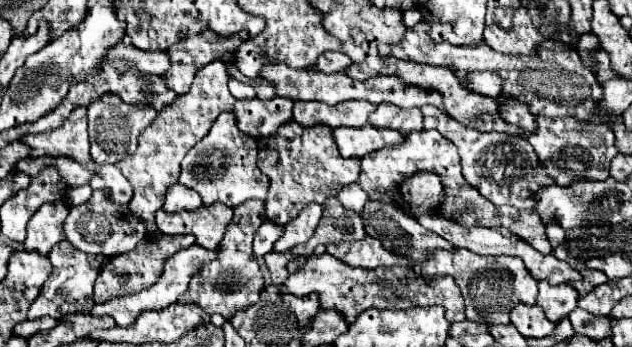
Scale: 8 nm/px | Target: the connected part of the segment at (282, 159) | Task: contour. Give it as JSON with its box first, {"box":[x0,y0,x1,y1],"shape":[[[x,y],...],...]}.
{"box":[259,124,361,224],"shape":[[[285,124],[267,140],[259,140],[259,168],[269,176],[271,186],[265,200],[267,218],[275,224],[287,224],[307,204],[325,204],[325,198],[337,196],[339,190],[359,180],[361,162],[355,158],[339,156],[333,140],[333,128],[317,124],[315,128],[303,128],[301,124]]]}

